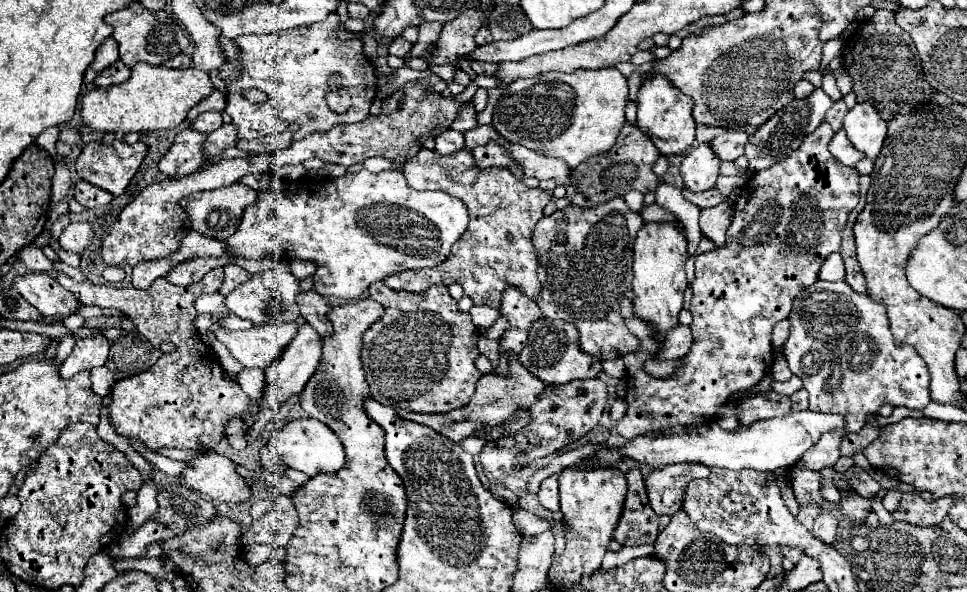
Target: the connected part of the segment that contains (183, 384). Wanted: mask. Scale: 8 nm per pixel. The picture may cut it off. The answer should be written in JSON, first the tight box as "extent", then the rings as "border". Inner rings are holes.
{"extent":[58,268,252,452],"border":[[[222,268],[210,270],[202,280],[188,286],[170,284],[166,276],[162,276],[160,280],[154,280],[146,292],[132,286],[120,290],[112,284],[102,286],[92,282],[76,282],[62,272],[58,274],[58,282],[84,306],[122,310],[154,348],[160,348],[162,342],[174,344],[174,350],[164,352],[146,372],[124,378],[112,386],[110,420],[118,434],[138,438],[150,450],[172,446],[212,452],[224,438],[226,424],[234,416],[242,418],[250,412],[252,400],[242,392],[238,382],[226,378],[224,368],[194,328],[194,320],[198,316],[194,302],[200,294],[218,292],[224,282]]]}

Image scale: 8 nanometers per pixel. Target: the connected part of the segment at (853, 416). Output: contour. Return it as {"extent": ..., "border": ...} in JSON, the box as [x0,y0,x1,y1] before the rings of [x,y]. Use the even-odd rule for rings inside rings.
{"extent":[784,280,930,434],"border":[[[816,280],[816,284],[812,284],[812,288],[806,288],[804,292],[800,292],[800,296],[796,296],[794,308],[792,308],[788,320],[790,320],[790,338],[784,344],[784,356],[788,360],[788,366],[790,366],[792,374],[796,374],[798,378],[802,378],[804,388],[810,394],[810,408],[812,410],[816,410],[816,412],[840,412],[840,414],[848,414],[848,428],[844,430],[844,434],[858,432],[864,426],[866,414],[878,412],[878,408],[884,402],[890,402],[892,406],[906,406],[906,408],[912,408],[912,410],[922,410],[930,402],[930,390],[928,390],[930,376],[928,376],[928,368],[926,368],[924,360],[918,356],[918,352],[912,346],[908,346],[908,344],[902,344],[902,346],[894,344],[884,304],[874,302],[868,294],[856,294],[844,280],[842,282],[822,282],[822,280]]]}

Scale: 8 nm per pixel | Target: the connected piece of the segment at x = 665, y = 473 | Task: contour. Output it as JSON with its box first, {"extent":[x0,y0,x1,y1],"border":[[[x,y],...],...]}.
{"extent":[646,464,710,516],"border":[[[670,464],[662,470],[650,472],[646,478],[646,492],[656,514],[674,516],[682,508],[684,488],[696,476],[708,476],[710,468],[700,464]]]}

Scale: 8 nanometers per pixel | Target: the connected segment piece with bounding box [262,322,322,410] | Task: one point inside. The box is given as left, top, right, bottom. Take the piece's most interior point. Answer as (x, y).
(287, 376)

